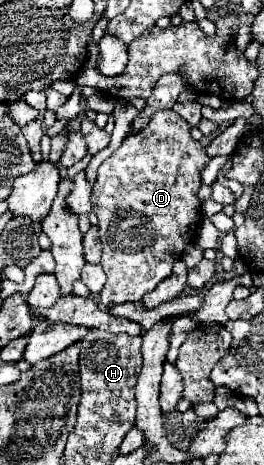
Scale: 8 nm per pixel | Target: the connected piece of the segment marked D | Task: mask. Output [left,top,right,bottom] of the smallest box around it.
[91,110,209,310]

